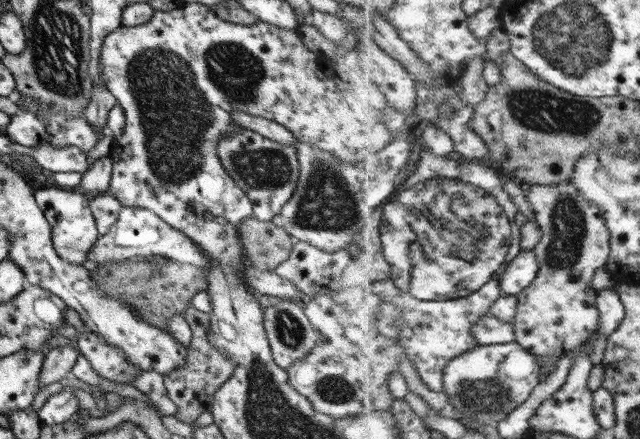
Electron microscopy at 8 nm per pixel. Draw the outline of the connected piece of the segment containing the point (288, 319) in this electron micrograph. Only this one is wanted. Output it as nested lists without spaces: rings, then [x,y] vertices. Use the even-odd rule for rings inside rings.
[[[279,300],[275,305],[262,309],[263,327],[273,362],[281,369],[287,369],[293,362],[303,360],[305,353],[320,340],[320,335],[308,322],[302,304],[294,300]]]

